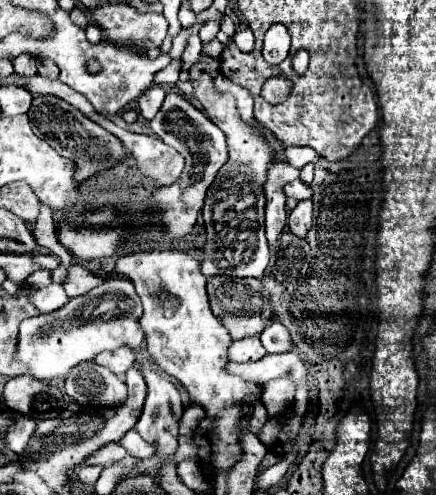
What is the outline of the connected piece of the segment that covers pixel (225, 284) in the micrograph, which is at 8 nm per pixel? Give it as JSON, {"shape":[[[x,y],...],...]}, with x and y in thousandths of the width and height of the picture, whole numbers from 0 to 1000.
{"shape":[[[493,558],[475,570],[479,610],[489,634],[507,646],[507,655],[525,667],[534,687],[553,687],[567,679],[594,679],[612,659],[617,642],[626,638],[622,598],[608,586],[599,566],[585,562],[525,562],[525,558]]]}

